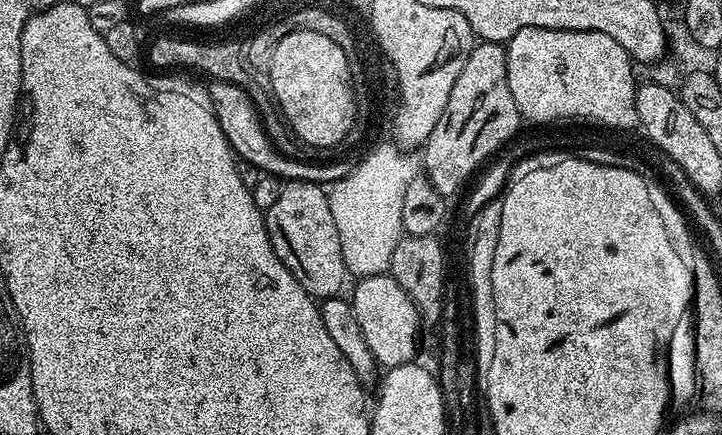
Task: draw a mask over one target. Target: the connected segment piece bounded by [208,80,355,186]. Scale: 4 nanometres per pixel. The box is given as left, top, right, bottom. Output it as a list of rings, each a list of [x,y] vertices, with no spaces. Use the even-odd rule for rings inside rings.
[[[215,80],[209,83],[208,94],[212,101],[210,106],[219,122],[223,136],[231,145],[239,159],[244,159],[258,166],[261,173],[265,175],[278,176],[285,181],[302,180],[314,181],[321,186],[328,186],[339,183],[339,180],[348,176],[353,170],[355,159],[338,160],[332,164],[320,164],[321,162],[302,161],[295,157],[288,157],[275,148],[272,140],[264,131],[263,121],[259,112],[253,104],[253,100],[241,87],[233,83],[226,83],[224,80]]]

